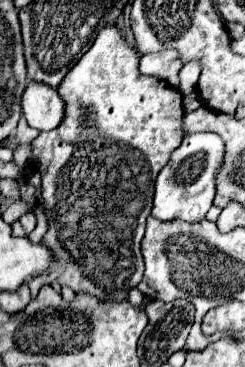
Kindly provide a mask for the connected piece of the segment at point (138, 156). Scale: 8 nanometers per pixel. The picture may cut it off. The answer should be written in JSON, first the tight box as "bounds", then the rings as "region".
{"bounds":[29,26,183,302],"region":[[[105,26],[97,34],[91,50],[71,68],[57,90],[67,102],[65,118],[55,130],[41,132],[33,140],[33,164],[43,178],[43,208],[49,218],[49,230],[41,242],[55,252],[57,264],[51,272],[29,282],[31,296],[43,284],[59,282],[77,294],[83,292],[103,302],[119,302],[143,278],[141,240],[145,220],[151,212],[155,178],[183,140],[183,96],[165,80],[139,72],[137,52],[119,36],[115,26]]]}

